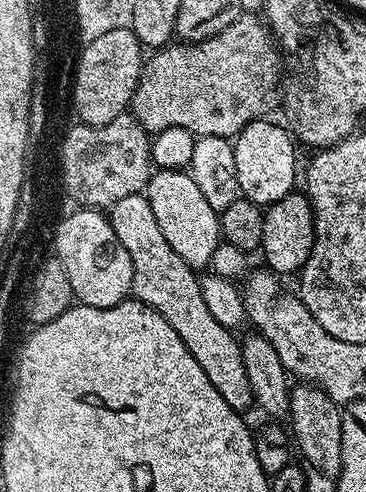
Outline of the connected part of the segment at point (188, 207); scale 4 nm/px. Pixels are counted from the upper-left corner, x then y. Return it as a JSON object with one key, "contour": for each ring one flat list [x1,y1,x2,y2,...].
{"contour":[[155,169,150,183,144,191,148,204,152,204,152,213,160,223,160,232,172,244,172,252,195,268,209,267,212,252,216,252,220,241,220,214,204,200,196,180,186,170]]}

